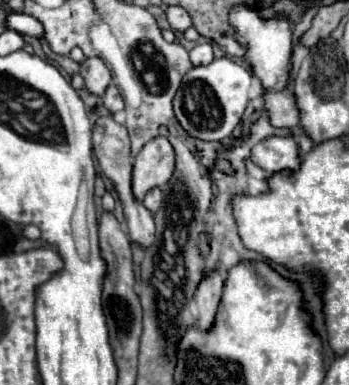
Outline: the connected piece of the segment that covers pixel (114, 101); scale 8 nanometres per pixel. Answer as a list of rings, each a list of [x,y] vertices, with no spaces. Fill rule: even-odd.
[[[109,86],[107,88],[107,92],[103,94],[103,104],[105,104],[105,108],[111,112],[111,114],[115,114],[115,112],[121,112],[123,108],[125,108],[125,102],[123,102],[123,96],[121,96],[121,92],[117,90],[117,86]]]

